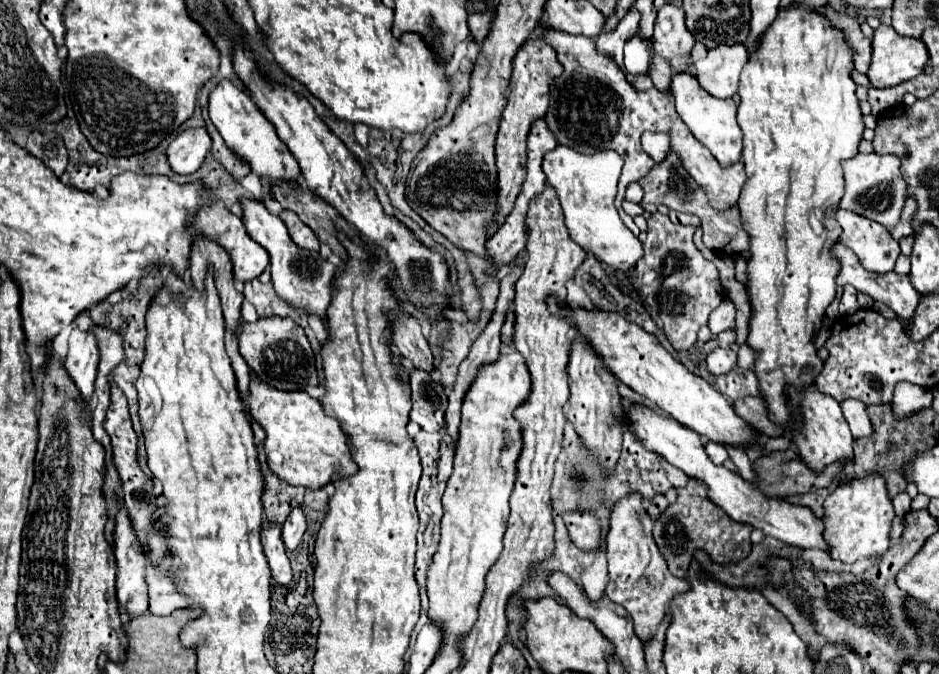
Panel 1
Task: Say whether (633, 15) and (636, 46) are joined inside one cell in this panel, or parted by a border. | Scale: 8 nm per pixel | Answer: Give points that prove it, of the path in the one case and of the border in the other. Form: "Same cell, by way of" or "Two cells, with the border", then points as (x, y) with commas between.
Two cells, with the border (625, 71), (623, 63), (623, 47), (625, 46), (627, 39), (630, 39), (631, 35), (634, 35), (635, 31), (637, 31), (637, 29), (639, 28)

